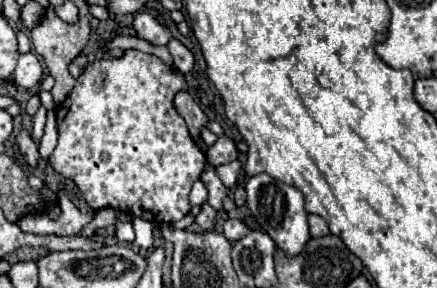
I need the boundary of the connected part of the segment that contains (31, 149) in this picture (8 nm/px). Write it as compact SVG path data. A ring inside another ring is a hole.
M22 128L18 134L16 134L16 144L18 144L18 150L20 154L24 156L24 160L30 164L30 166L36 166L38 164L38 146L34 144L34 140L30 138L30 132L26 128Z

